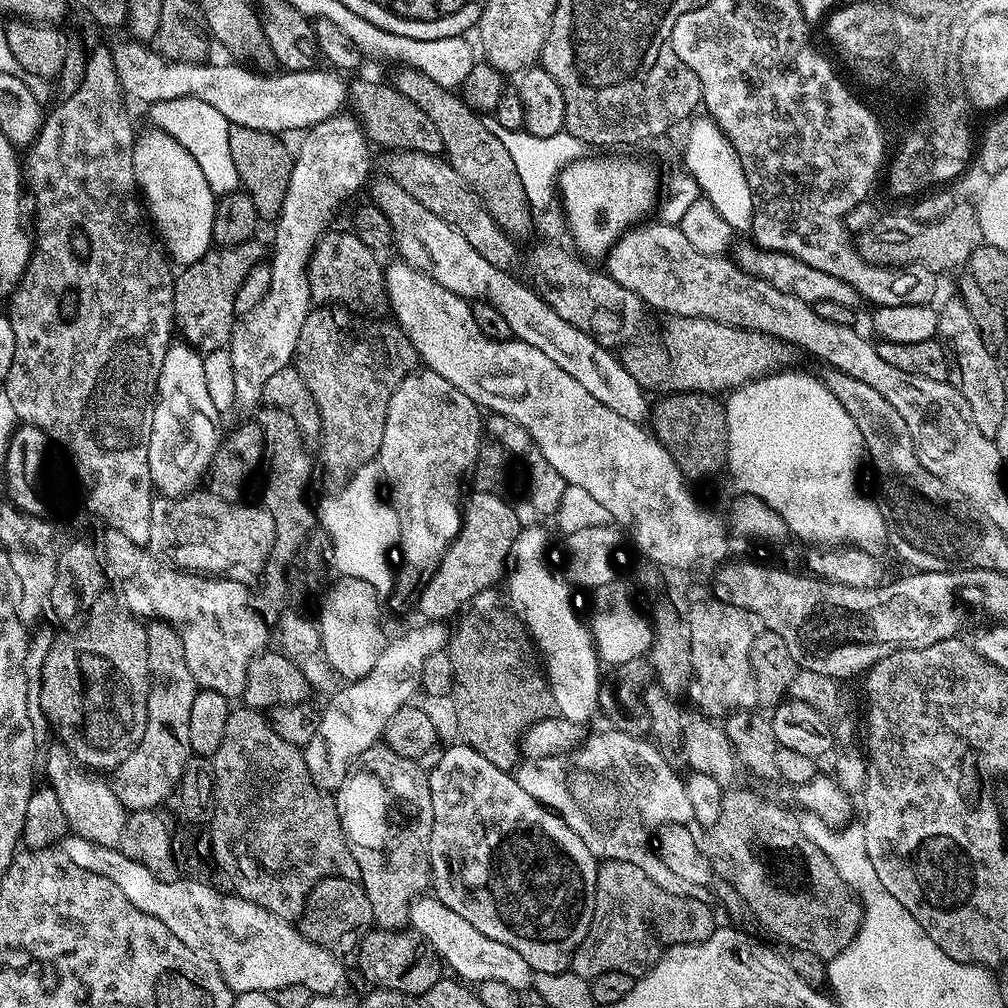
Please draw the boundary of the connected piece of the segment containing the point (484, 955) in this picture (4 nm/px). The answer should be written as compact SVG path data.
M424 894L411 904L411 927L420 933L421 941L435 952L447 967L449 964L457 972L453 973L461 981L471 982L476 986L482 982L502 982L518 993L523 993L524 988L533 987L533 970L526 958L518 954L518 950L502 946L502 942L494 938L486 938L486 934L474 930L474 926L466 922L466 918L451 912L443 899L430 895Z

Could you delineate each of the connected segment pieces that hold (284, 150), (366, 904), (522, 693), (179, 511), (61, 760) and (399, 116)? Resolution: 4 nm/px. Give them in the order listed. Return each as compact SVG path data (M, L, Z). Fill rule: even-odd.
M231 125L228 129L230 156L237 167L237 178L243 191L250 194L258 214L262 218L275 217L280 211L280 204L290 182L293 153L283 144L281 137L274 132L249 130L247 126Z
M325 877L312 890L305 903L298 927L304 937L328 952L355 953L360 939L373 927L370 901L355 880L343 877Z
M490 587L479 592L459 613L455 621L456 633L451 633L446 644L448 656L454 662L456 679L452 686L450 703L456 711L456 724L464 735L461 736L463 743L478 750L478 754L482 754L486 762L494 762L494 766L512 770L521 759L520 738L524 731L530 725L553 716L556 712L556 699L541 661L540 664L536 661L538 652L527 628L519 616L509 611L501 593L499 596L496 591L495 587Z
M195 490L188 495L172 499L156 498L152 502L150 514L150 542L147 547L161 561L170 562L171 567L185 572L211 574L243 584L254 581L261 575L264 563L268 560L271 547L274 545L274 518L259 503L227 501L209 490Z
M52 744L48 748L48 776L52 779L49 780L50 787L58 794L58 802L62 802L68 827L75 835L107 848L119 845L128 812L107 779L99 780L96 777L99 775L85 770L71 751L60 744Z
M352 80L350 84L350 104L353 104L355 115L364 125L365 133L373 145L381 144L384 148L392 148L396 152L425 152L427 156L439 157L444 151L442 134L438 134L438 126L426 118L426 110L422 110L410 98L406 98L391 83L375 84L372 80Z

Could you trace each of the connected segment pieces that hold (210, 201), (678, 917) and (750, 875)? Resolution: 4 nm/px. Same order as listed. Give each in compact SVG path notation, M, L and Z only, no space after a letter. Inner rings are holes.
M159 130L151 131L145 136L137 135L132 146L132 165L136 175L136 186L146 205L147 215L151 217L154 224L154 219L156 219L155 227L158 232L158 227L160 227L159 235L162 237L162 244L167 255L175 263L177 260L180 266L190 265L198 262L213 247L212 231L214 230L214 214L218 196L212 192L210 183L202 174L202 166L194 162L192 155L173 136Z
M603 861L596 870L596 918L592 921L586 938L572 956L571 971L589 982L598 978L598 974L606 974L612 970L639 978L652 969L668 949L679 944L701 944L706 938L710 938L714 931L712 912L702 901L692 899L691 895L666 894L662 886L658 886L648 877L646 870L630 862Z
M728 790L724 793L724 801L722 802L722 818L718 818L718 822L714 822L714 826L710 826L702 836L702 850L706 854L706 858L710 862L713 873L719 879L734 886L738 890L738 894L745 899L746 906L749 907L754 920L757 920L766 931L772 936L777 936L789 949L797 948L798 950L810 950L816 954L818 958L825 962L833 960L838 954L842 954L842 950L846 950L846 946L850 946L850 942L858 934L860 923L864 920L864 906L860 903L860 897L852 891L844 879L838 874L838 870L830 862L828 855L818 846L814 846L814 842L810 842L810 838L806 838L804 833L804 825L801 817L796 817L794 813L783 808L780 804L775 804L772 800L763 800L756 792L732 792L736 790Z

